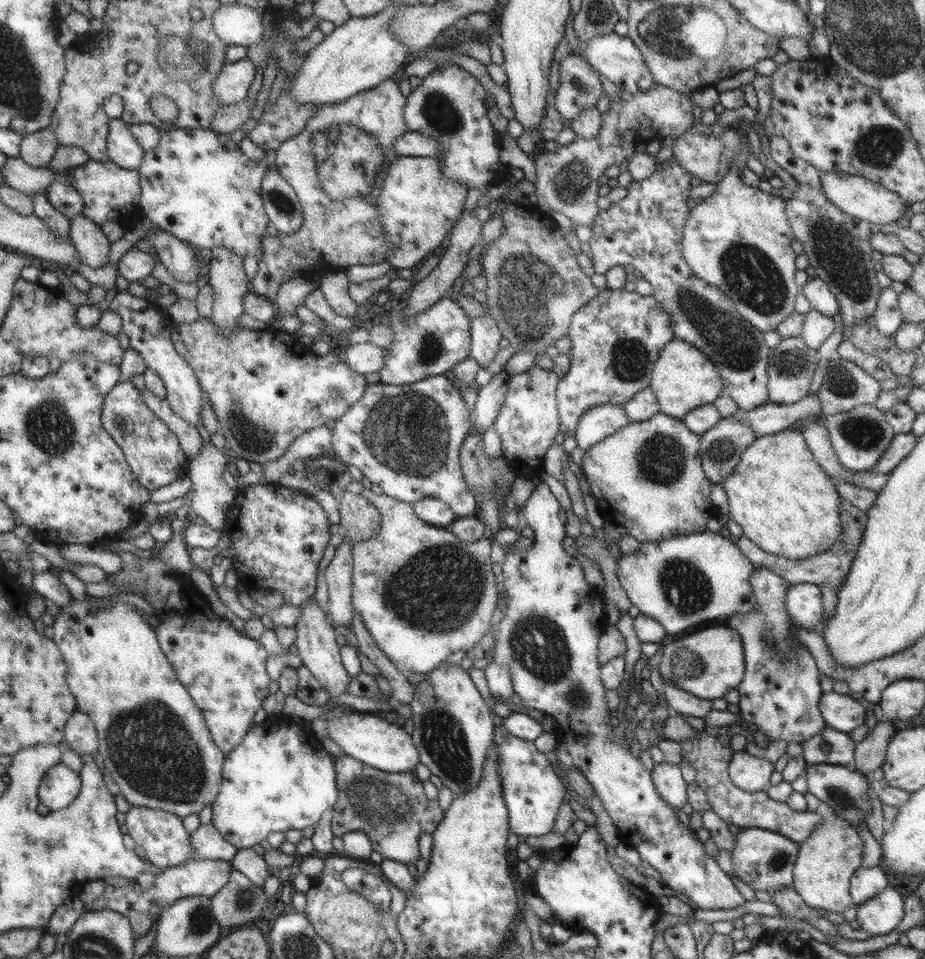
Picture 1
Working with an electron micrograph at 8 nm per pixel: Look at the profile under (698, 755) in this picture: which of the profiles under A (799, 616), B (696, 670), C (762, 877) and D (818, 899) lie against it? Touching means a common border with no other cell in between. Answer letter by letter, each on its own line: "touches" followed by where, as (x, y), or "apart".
A: apart
B: apart
C: touches (773, 831)
D: touches (810, 831)

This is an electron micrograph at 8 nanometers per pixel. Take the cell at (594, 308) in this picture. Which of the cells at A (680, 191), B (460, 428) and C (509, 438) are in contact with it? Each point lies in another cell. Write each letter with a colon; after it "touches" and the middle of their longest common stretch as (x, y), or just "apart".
A: touches (665, 312)
B: apart
C: touches (555, 404)

